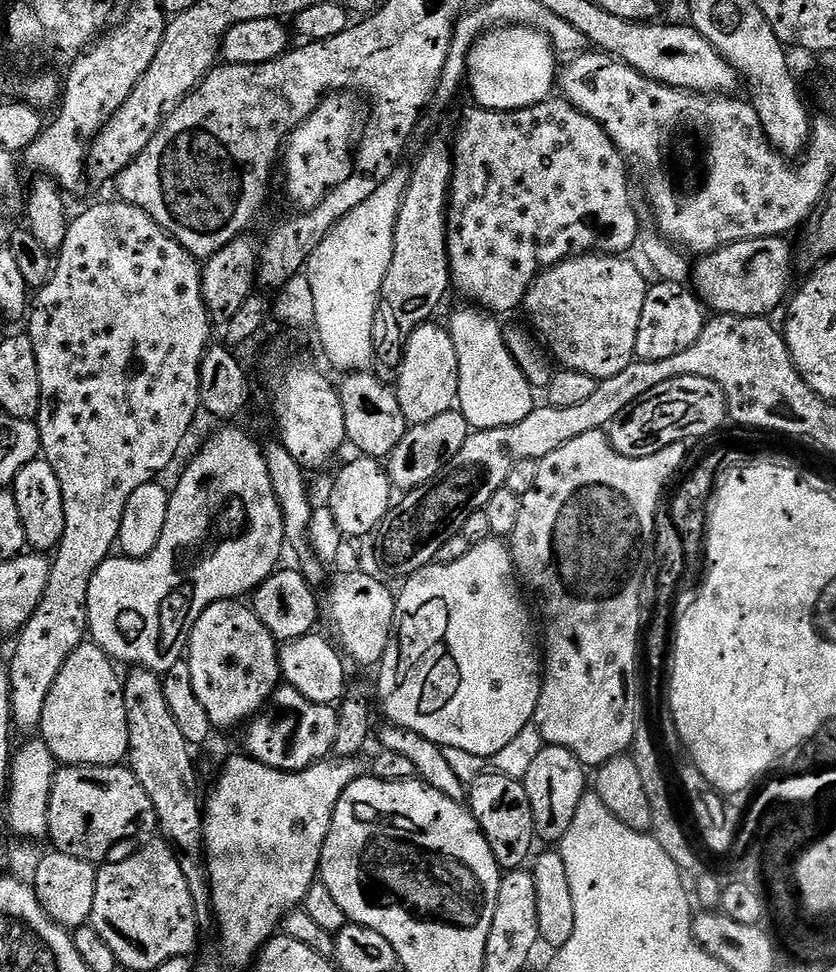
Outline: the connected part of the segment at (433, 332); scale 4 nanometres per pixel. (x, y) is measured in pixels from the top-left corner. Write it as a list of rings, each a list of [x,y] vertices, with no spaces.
[[[421,322],[407,333],[408,341],[404,344],[404,357],[400,360],[400,369],[397,370],[397,380],[394,381],[394,389],[397,394],[398,406],[406,420],[412,424],[421,424],[430,418],[438,418],[438,414],[446,414],[457,407],[460,394],[460,367],[458,366],[458,354],[454,350],[454,342],[447,329],[440,328],[433,322]]]

